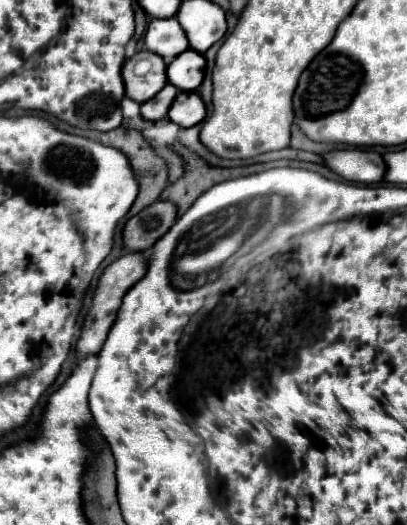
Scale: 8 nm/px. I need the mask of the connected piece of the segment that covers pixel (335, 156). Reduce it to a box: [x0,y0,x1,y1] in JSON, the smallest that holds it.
[324,149,386,183]

